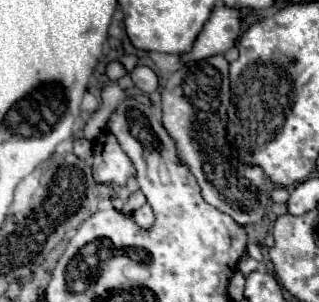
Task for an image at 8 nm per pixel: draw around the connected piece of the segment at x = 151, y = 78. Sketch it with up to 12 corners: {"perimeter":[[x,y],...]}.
{"perimeter":[[150,67],[132,69],[132,81],[144,93],[158,89],[158,77]]}

